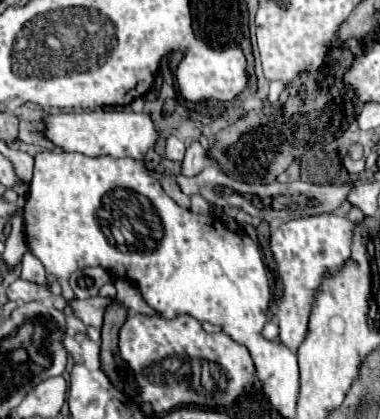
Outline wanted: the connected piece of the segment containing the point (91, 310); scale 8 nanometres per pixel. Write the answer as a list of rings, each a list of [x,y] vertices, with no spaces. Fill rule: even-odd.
[[[95,296],[95,298],[87,298],[87,300],[71,300],[69,306],[73,310],[73,316],[81,318],[85,326],[101,326],[103,322],[103,312],[105,308],[109,306],[111,298],[101,298],[101,296]]]

